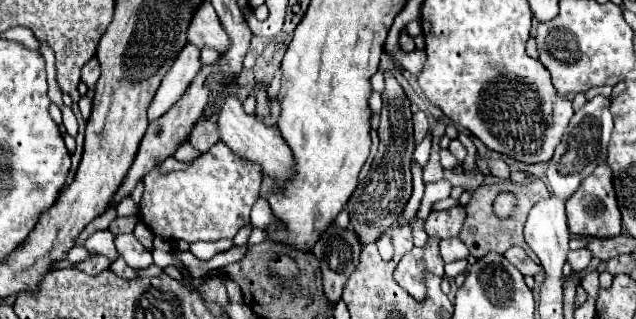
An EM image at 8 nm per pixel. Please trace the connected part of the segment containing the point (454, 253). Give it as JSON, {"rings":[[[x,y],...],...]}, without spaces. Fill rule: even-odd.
{"rings":[[[445,238],[441,240],[441,256],[445,262],[463,260],[469,256],[469,248],[465,248],[465,244],[459,238]]]}

